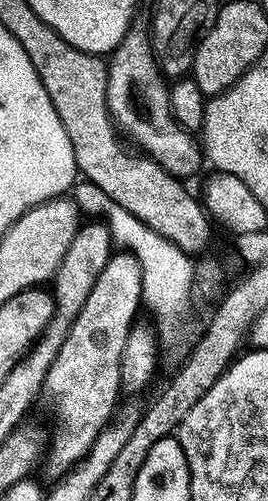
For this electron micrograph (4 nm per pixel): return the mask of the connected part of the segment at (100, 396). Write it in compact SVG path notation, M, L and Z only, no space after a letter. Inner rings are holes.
M129 252L114 254L109 260L107 269L96 282L95 289L92 290L91 296L83 307L83 312L76 319L63 349L60 350L59 357L55 359L55 364L47 375L42 391L44 400L52 403L57 415L57 433L54 441L52 438L47 456L43 461L43 471L45 469L45 477L51 481L50 484L61 482L75 466L80 464L90 453L99 435L114 420L119 407L117 401L123 395L121 390L123 353L142 307L142 266Z

